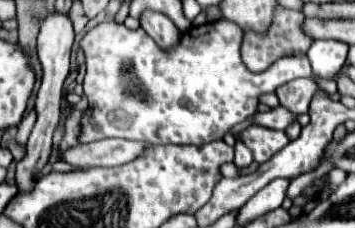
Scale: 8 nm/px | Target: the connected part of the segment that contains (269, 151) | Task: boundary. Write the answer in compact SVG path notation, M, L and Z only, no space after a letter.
M248 127L240 133L242 143L252 151L254 161L262 164L290 143L286 131L272 131L260 127Z

